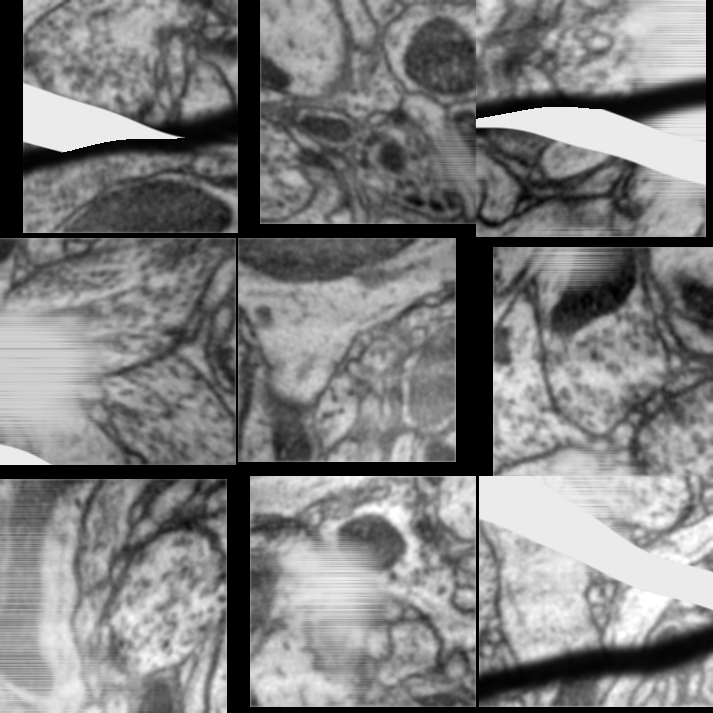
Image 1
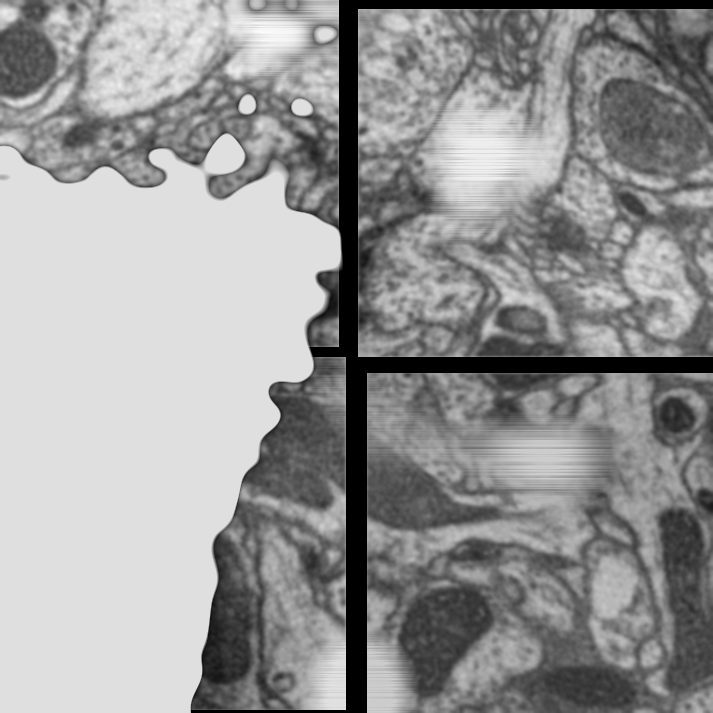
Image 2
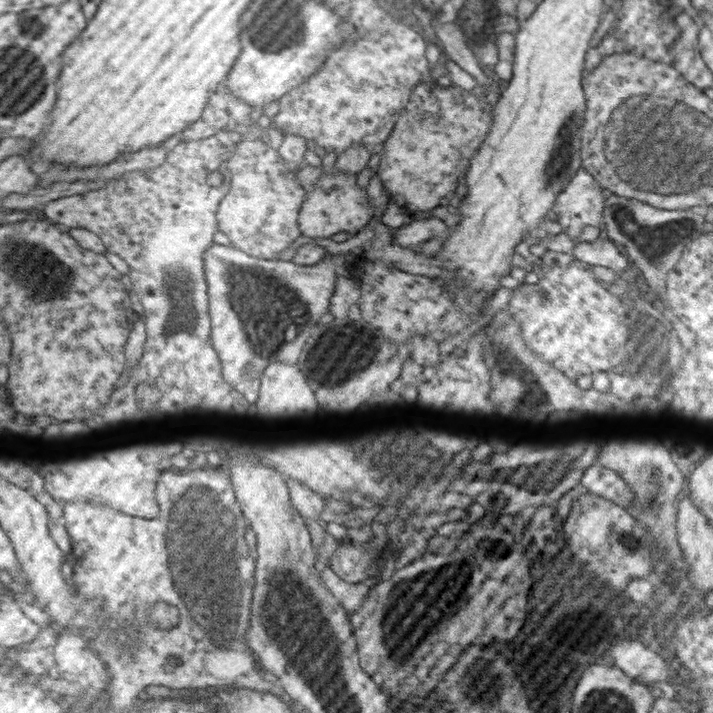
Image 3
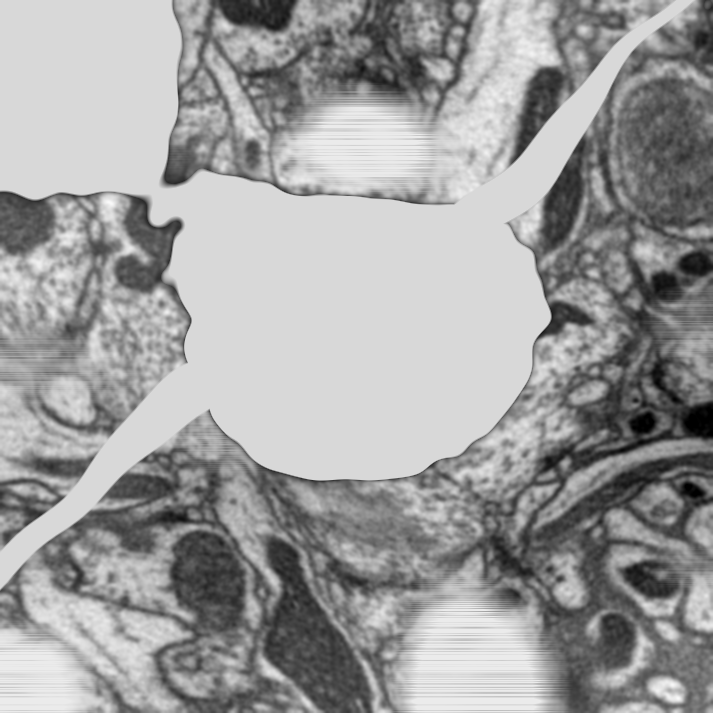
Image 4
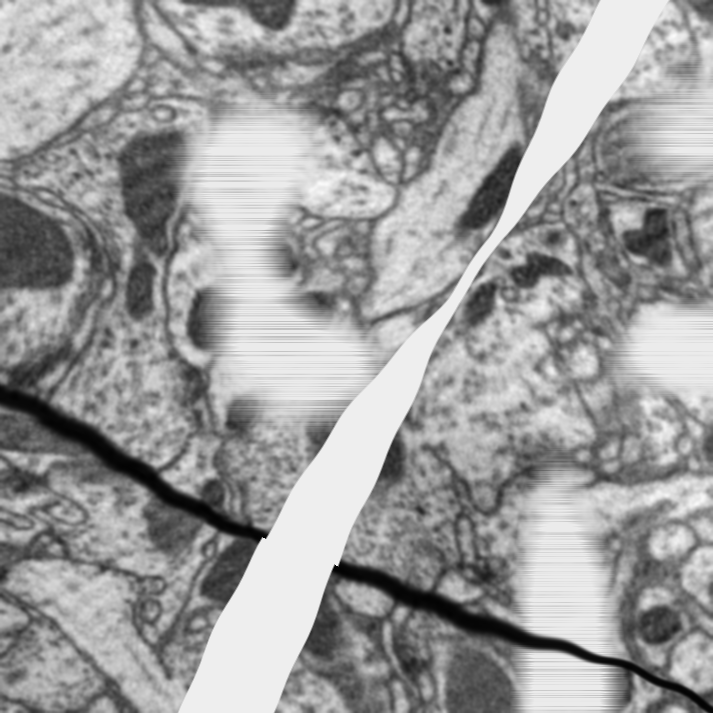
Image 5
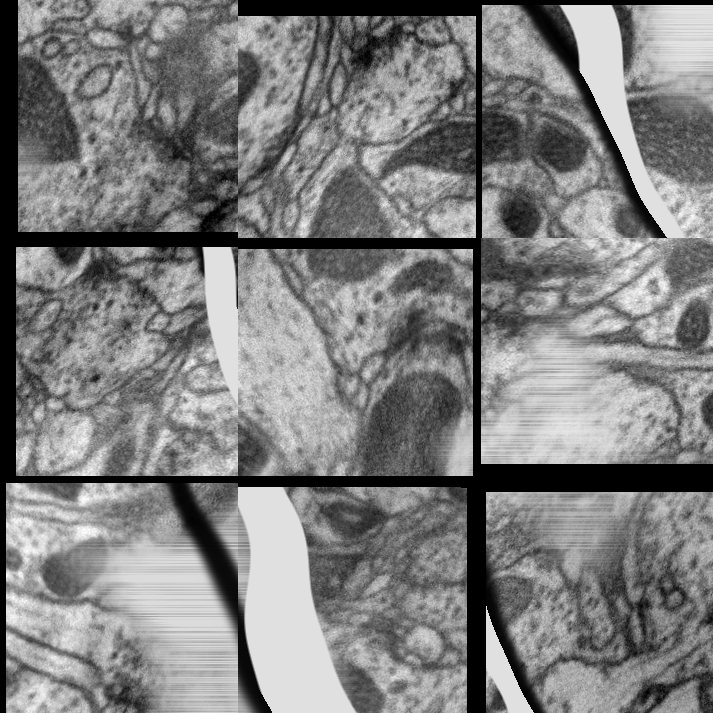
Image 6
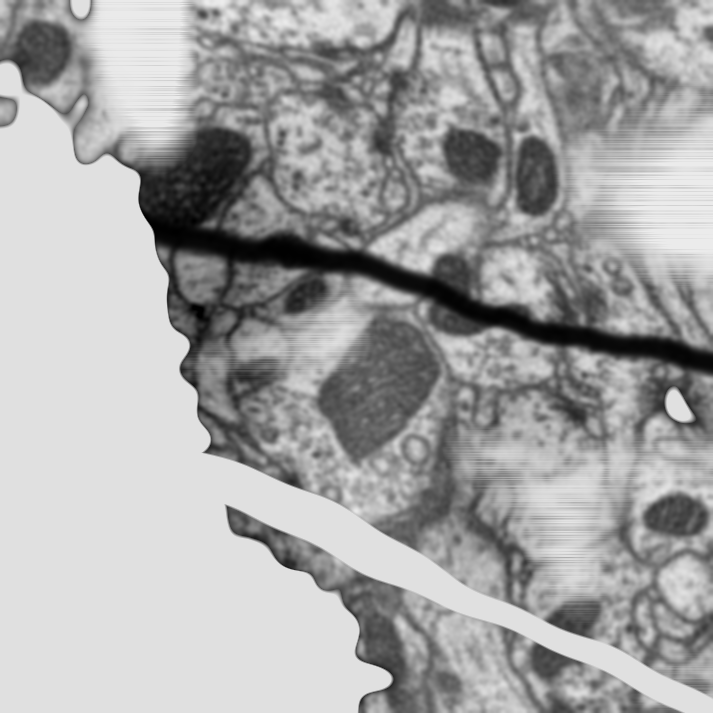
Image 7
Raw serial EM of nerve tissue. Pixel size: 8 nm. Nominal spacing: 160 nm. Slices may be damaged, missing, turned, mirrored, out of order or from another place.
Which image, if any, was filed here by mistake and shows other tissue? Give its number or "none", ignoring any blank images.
none

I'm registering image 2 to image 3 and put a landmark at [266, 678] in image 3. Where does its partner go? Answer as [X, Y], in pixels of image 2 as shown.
[256, 702]

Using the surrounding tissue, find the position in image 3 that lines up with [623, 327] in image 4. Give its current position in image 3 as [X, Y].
[608, 314]

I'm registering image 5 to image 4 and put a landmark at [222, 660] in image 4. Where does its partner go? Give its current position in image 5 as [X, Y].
[179, 607]

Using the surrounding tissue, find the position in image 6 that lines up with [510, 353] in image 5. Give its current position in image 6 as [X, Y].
[425, 704]

